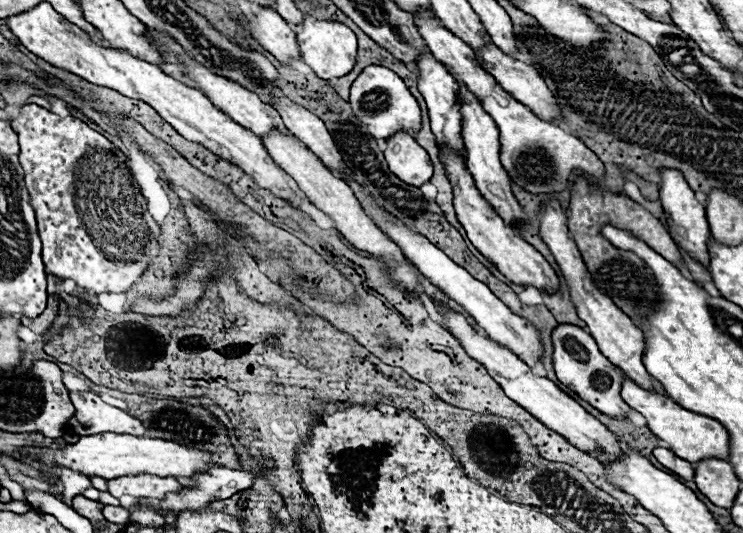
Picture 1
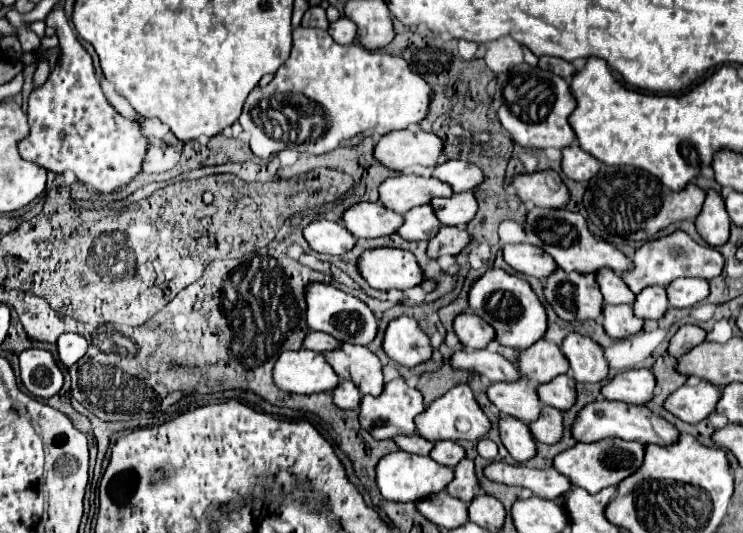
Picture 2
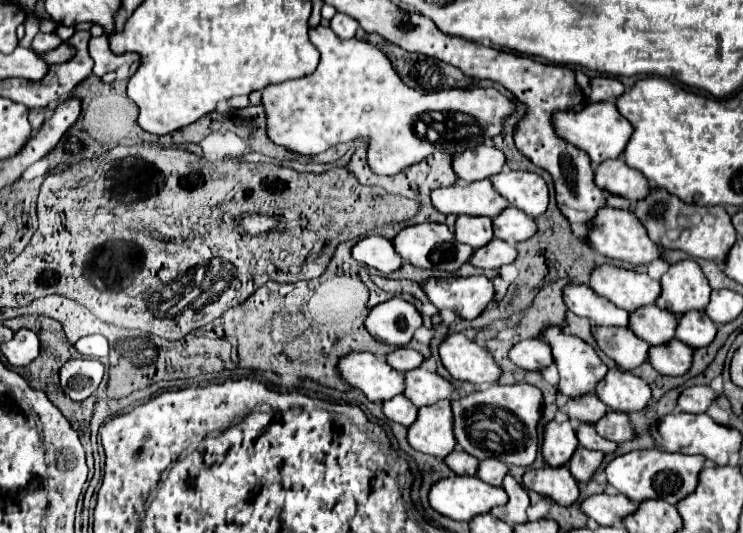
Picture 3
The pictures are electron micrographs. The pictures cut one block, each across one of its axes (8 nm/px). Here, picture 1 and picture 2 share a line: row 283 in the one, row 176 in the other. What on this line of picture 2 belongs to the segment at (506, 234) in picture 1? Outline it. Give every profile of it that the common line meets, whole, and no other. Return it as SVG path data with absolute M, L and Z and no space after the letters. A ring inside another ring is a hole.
M538 170L530 174L516 174L510 182L518 198L540 208L560 208L568 204L568 188L554 170Z

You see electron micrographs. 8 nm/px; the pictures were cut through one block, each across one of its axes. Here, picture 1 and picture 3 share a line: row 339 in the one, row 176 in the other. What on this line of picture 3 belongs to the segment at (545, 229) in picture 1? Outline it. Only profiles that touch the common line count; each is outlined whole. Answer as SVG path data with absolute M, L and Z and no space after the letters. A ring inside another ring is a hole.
M622 158L604 160L594 170L594 182L600 190L624 196L628 200L640 200L640 196L648 194L648 180L634 168L628 168Z

